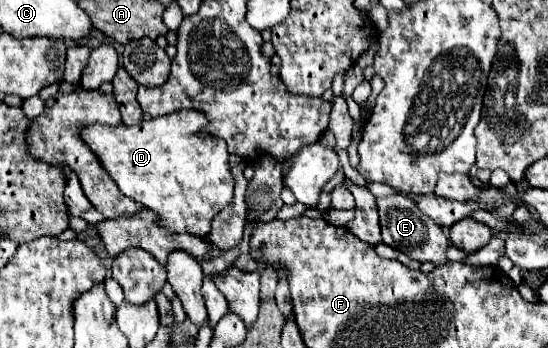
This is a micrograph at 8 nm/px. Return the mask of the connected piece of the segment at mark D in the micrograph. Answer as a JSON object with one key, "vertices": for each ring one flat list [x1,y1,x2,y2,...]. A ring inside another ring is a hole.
{"vertices":[[176,110,172,114,144,120,136,126,86,126,80,130,82,140,94,150,100,162,106,166,122,194,154,210,160,216,160,226,172,232,188,232,194,236,206,236,210,232,212,218,220,214,224,206,232,202,234,178,230,172,228,146,220,138,204,134,204,114,200,110]]}

